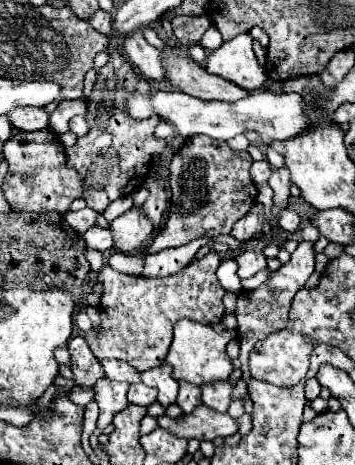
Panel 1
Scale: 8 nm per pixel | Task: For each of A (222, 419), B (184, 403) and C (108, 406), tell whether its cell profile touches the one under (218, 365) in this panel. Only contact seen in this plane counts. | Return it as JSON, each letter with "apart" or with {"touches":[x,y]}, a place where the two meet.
{"A":"apart","B":{"touches":[189,382]},"C":"apart"}

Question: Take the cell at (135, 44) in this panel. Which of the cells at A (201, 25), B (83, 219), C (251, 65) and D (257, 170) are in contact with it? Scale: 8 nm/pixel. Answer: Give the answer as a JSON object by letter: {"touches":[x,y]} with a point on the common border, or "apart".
{"A":"apart","B":"apart","C":"apart","D":"apart"}

